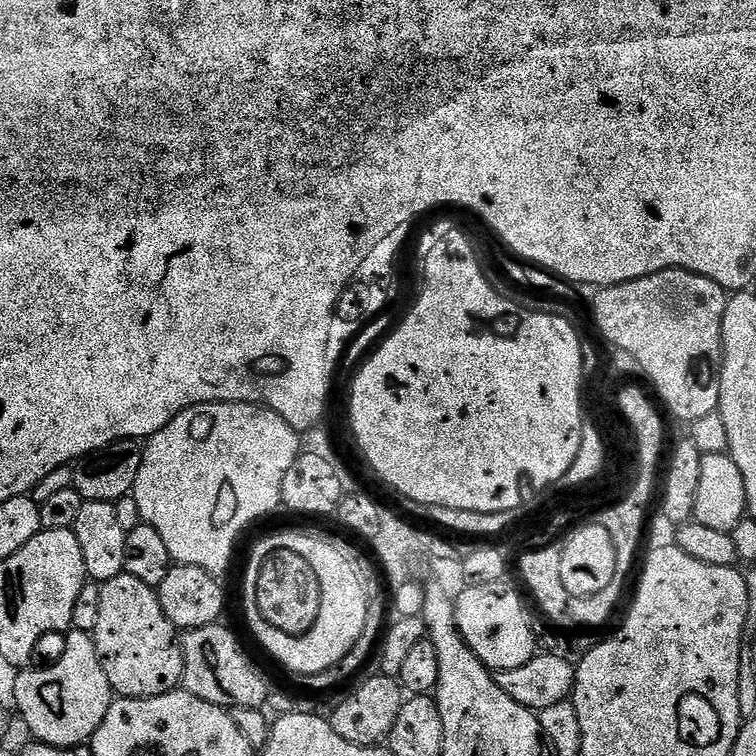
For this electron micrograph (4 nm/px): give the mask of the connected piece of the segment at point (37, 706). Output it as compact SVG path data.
M72 630L63 640L60 657L49 668L21 671L24 673L17 678L12 692L16 695L15 711L18 716L20 711L25 726L36 735L33 737L39 743L79 748L87 745L98 726L102 726L102 718L106 718L106 710L110 710L114 693L106 670L102 670L95 639L87 632Z

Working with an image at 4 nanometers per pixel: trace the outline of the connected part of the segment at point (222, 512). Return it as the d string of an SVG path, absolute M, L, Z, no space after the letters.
M199 404L193 408L187 408L182 414L178 414L178 418L174 418L166 426L162 426L162 430L147 437L146 443L143 445L144 461L138 470L138 478L130 493L134 502L138 502L141 521L154 526L154 530L158 530L162 542L166 542L166 550L170 550L176 564L198 566L212 576L223 577L223 572L232 564L232 547L235 546L240 531L247 524L252 524L255 520L270 515L275 508L281 507L280 495L282 486L286 482L286 474L290 470L290 466L294 466L297 456L302 451L302 445L296 436L299 436L297 429L291 428L276 412L271 412L269 408L261 408L259 404Z

